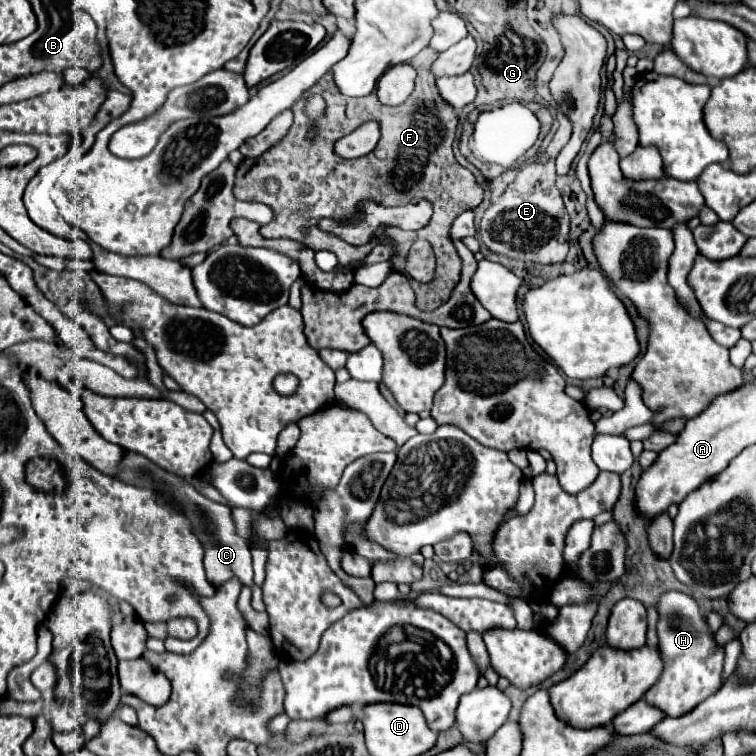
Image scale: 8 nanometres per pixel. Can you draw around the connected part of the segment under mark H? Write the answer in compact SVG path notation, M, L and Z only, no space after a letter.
M667 591L659 601L659 649L665 661L665 671L661 679L647 691L645 699L667 711L669 717L679 717L697 707L707 695L713 695L721 687L723 669L723 649L717 647L707 621L703 619L699 605L693 597L681 591Z

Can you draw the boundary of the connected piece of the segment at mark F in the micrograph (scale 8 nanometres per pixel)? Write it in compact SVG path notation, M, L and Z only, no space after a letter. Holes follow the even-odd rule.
M425 47L419 55L409 59L409 65L415 67L417 79L415 79L415 89L411 97L399 105L399 107L383 107L379 103L377 95L371 93L367 97L347 97L341 95L333 75L327 73L311 91L309 95L321 95L325 97L325 115L319 119L309 119L305 115L305 103L299 101L297 107L293 109L295 113L295 123L287 137L277 145L271 147L265 155L259 159L245 159L239 169L237 169L237 181L235 181L235 197L241 201L257 201L265 203L273 209L275 217L273 223L261 227L263 237L287 237L305 243L307 247L321 247L327 251L333 251L339 257L339 263L351 265L363 261L371 249L375 247L377 237L373 237L369 243L355 247L331 233L323 233L317 229L317 221L323 217L333 219L337 222L361 222L361 213L357 205L363 199L375 199L377 203L385 206L405 205L405 203L415 203L421 199L429 199L433 203L433 219L427 227L419 231L403 231L403 229L389 229L389 235L395 239L401 239L399 245L399 255L393 257L395 269L403 275L405 271L405 261L409 247L421 237L427 239L433 245L433 251L437 255L437 277L435 281L423 285L417 281L411 281L411 287L415 289L417 295L417 307L423 311L437 309L443 305L449 297L451 291L455 289L455 283L459 283L461 277L461 259L457 255L457 249L451 241L449 229L455 221L457 215L463 211L475 209L483 201L483 187L477 183L475 175L459 165L453 157L453 139L455 139L455 129L459 123L459 117L455 109L441 99L437 85L435 85L435 75L431 73L431 65L437 59L437 51L431 47ZM365 121L377 121L381 125L381 139L379 147L387 151L387 157L379 161L373 153L359 157L359 159L341 159L335 155L335 141L349 135L355 131L361 123ZM317 125L319 135L313 141L307 141L307 129ZM269 178L274 178L279 182L279 191L271 195L265 189L265 183Z

